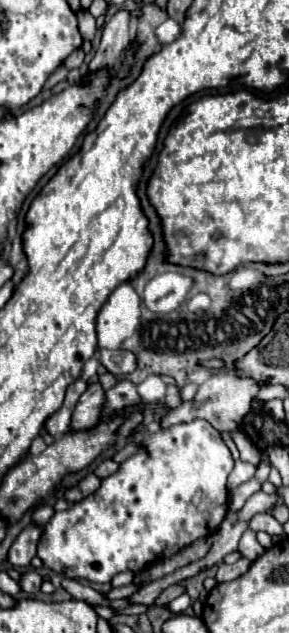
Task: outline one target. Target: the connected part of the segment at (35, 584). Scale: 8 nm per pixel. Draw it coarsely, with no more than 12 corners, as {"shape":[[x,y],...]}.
{"shape":[[25,572],[21,590],[37,594],[43,578],[37,572]]}

